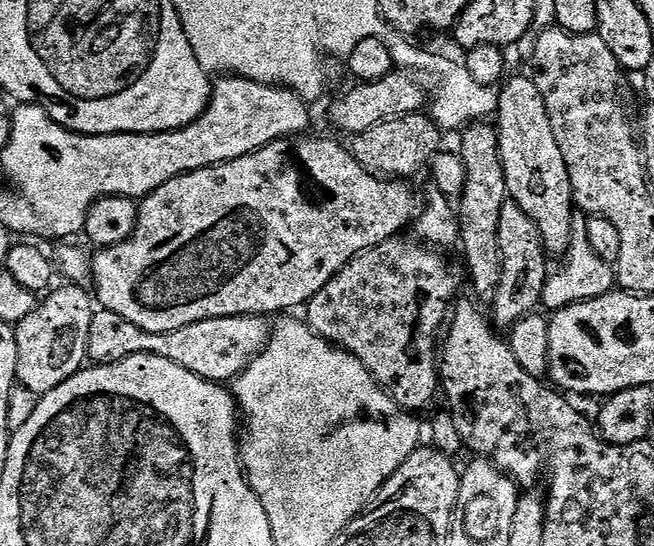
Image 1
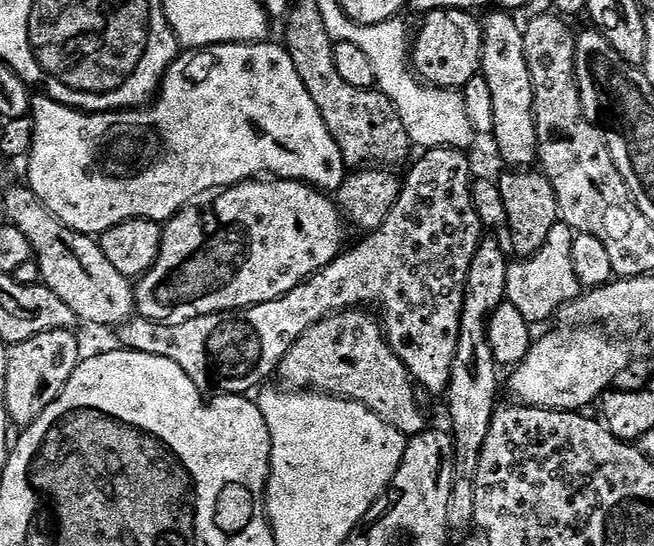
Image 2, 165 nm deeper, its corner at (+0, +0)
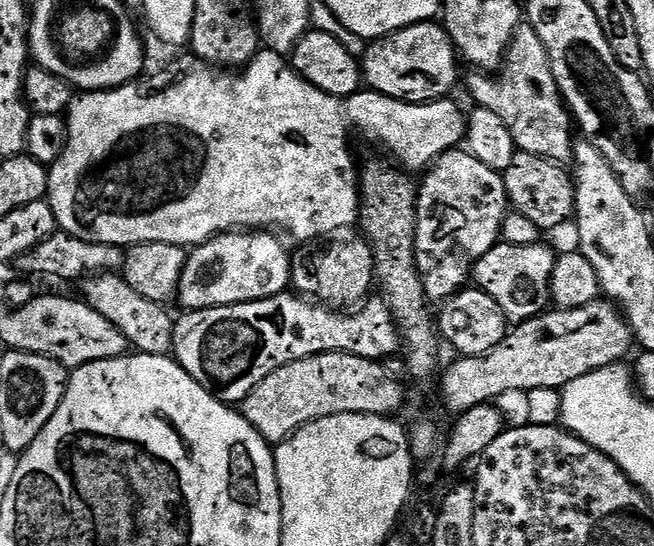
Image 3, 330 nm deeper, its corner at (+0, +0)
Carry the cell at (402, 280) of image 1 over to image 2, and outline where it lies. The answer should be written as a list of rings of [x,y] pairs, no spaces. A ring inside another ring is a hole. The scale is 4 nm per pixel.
[[[349,310],[347,312],[333,312],[317,324],[312,324],[294,346],[282,358],[278,369],[278,376],[285,380],[285,385],[296,390],[319,390],[330,396],[339,396],[349,402],[366,406],[380,420],[384,420],[394,430],[398,430],[405,438],[411,438],[425,431],[424,416],[420,404],[416,401],[417,389],[408,372],[408,367],[394,354],[388,345],[381,321],[375,315],[371,316],[368,310]]]

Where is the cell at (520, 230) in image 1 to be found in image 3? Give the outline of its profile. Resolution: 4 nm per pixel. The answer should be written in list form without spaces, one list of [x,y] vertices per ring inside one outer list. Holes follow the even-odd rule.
[[[516,151],[510,166],[502,174],[508,203],[518,214],[530,218],[534,226],[542,230],[556,228],[573,219],[576,210],[576,186],[569,169],[555,160],[547,160],[538,154]]]

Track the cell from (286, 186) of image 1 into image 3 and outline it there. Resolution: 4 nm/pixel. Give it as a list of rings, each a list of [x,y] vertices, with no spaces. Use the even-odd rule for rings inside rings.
[[[233,230],[231,232],[221,232],[218,236],[212,236],[205,244],[197,244],[188,252],[188,261],[182,270],[182,278],[180,279],[180,286],[178,289],[178,300],[181,300],[188,310],[195,310],[198,308],[221,308],[222,306],[230,306],[231,304],[245,304],[246,302],[254,302],[255,300],[268,300],[272,296],[278,296],[289,291],[292,283],[292,258],[289,249],[284,249],[284,244],[279,240],[279,235],[273,234],[268,230]]]

